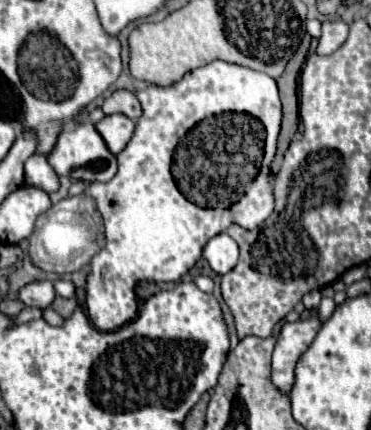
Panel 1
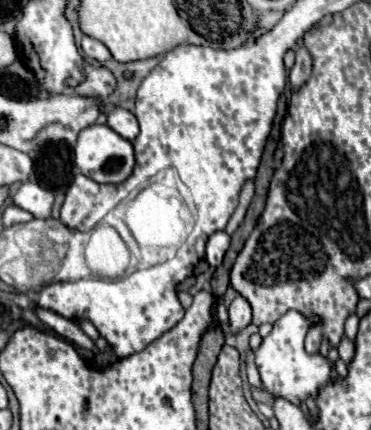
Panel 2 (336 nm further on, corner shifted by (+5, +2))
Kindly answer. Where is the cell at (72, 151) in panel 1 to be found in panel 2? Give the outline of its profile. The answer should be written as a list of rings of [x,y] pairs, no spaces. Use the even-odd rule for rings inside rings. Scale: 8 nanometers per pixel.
[[[90,125],[84,131],[80,131],[76,147],[74,147],[74,161],[86,177],[90,177],[96,183],[122,183],[134,167],[134,149],[130,141],[122,139],[116,131],[112,131],[108,125]]]

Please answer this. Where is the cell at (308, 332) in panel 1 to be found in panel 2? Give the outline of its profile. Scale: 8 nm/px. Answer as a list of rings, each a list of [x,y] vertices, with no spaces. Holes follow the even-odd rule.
[[[288,311],[284,317],[280,317],[274,323],[274,329],[268,337],[264,337],[262,345],[254,351],[256,355],[256,367],[260,371],[260,379],[266,391],[274,393],[276,397],[284,397],[298,405],[306,397],[314,397],[316,389],[324,383],[328,383],[332,373],[332,363],[328,357],[320,353],[306,353],[304,349],[304,337],[310,327],[310,319],[302,317],[296,311]]]

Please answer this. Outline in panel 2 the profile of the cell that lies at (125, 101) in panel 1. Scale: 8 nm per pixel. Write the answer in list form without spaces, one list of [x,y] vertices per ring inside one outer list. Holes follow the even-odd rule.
[[[86,65],[86,81],[76,87],[76,93],[82,97],[104,99],[116,89],[116,77],[106,67]]]

